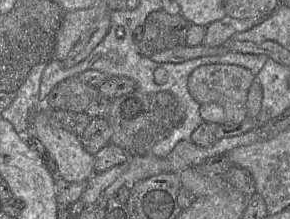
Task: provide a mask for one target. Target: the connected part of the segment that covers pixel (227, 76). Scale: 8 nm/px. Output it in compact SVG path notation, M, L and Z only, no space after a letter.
M212 63L205 64L193 70L188 78L188 90L191 96L200 104L216 103L225 111L226 125L236 125L247 117L248 91L256 80L248 69L235 64Z

